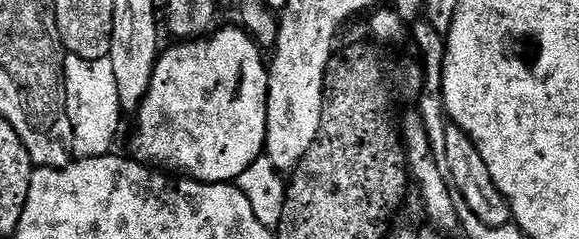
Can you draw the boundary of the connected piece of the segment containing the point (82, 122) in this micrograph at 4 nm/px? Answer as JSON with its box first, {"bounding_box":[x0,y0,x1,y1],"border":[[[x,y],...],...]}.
{"bounding_box":[66,56,124,158],"border":[[[67,56],[66,106],[68,119],[72,119],[75,158],[107,156],[113,150],[110,148],[118,137],[118,128],[124,116],[120,95],[116,91],[116,75],[112,72],[109,57],[89,62],[88,59]]]}

